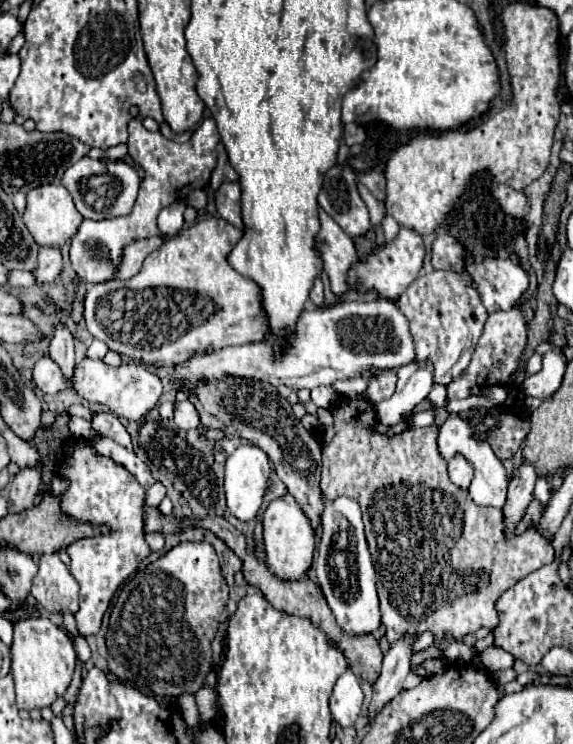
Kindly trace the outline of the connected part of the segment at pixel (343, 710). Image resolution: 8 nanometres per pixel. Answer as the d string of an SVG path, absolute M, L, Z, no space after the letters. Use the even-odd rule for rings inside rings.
M352 671L340 675L340 679L334 685L334 693L330 697L330 711L334 721L342 727L354 725L362 709L362 699L364 695L358 677Z

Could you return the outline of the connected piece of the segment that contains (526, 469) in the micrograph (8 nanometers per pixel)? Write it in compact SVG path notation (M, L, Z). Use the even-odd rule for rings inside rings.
M520 465L518 473L510 479L508 495L506 495L506 507L504 507L504 535L514 537L514 527L518 525L518 519L526 515L526 507L534 499L534 483L536 473L532 465Z

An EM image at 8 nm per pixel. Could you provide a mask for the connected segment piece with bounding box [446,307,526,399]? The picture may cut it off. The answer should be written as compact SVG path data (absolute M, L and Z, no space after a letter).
M512 307L510 311L496 311L488 317L484 333L474 349L474 355L470 359L470 365L466 367L466 375L462 379L454 379L454 383L448 383L448 397L450 399L464 399L472 395L472 387L492 387L502 385L510 379L510 375L518 369L520 355L526 347L526 321L520 311L520 307Z

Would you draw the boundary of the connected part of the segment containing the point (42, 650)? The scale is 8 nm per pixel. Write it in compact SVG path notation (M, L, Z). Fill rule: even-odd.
M30 617L14 625L14 639L10 645L12 651L12 677L16 683L16 703L20 709L42 709L50 707L60 699L76 667L76 651L66 637L66 633L46 617Z

